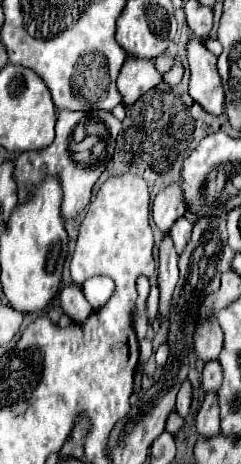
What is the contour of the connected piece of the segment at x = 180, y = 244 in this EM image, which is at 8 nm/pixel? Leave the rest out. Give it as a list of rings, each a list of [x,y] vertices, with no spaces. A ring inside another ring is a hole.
[[[179,218],[179,220],[173,224],[169,236],[171,236],[173,244],[175,244],[177,254],[183,254],[187,242],[189,242],[189,238],[191,238],[191,230],[193,230],[193,224],[191,224],[187,218]]]

